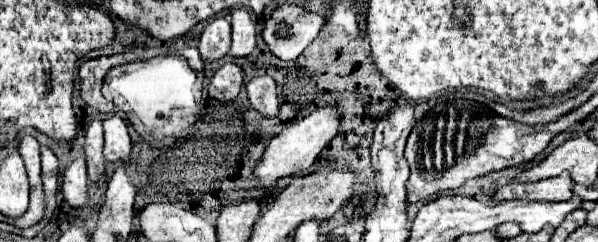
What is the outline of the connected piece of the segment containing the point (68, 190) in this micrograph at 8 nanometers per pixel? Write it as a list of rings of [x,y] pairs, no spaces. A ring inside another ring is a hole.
[[[77,156],[63,172],[63,196],[71,206],[83,206],[87,202],[87,170],[85,158]]]

